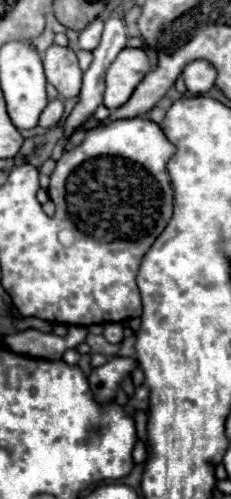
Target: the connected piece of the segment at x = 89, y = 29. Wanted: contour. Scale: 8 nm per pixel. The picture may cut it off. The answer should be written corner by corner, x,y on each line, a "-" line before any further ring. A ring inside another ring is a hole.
98,16
96,20
92,20
82,32
80,32
80,40
78,40
78,48
82,50
94,50
100,42
100,34
102,34
102,26
104,26
104,20
102,16

